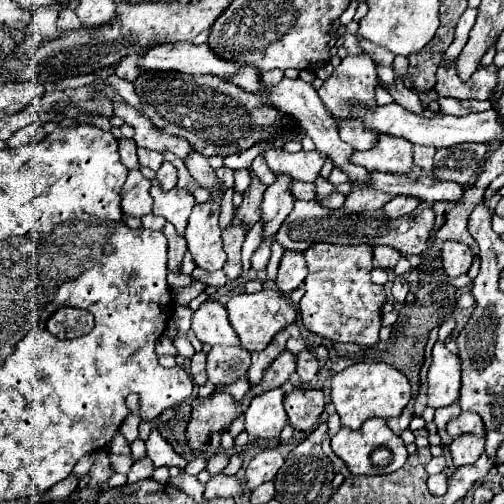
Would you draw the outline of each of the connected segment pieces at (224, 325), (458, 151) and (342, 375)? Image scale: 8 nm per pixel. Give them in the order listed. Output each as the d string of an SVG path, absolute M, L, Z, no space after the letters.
M216 299L204 301L200 309L194 311L192 331L202 343L208 343L208 345L238 345L240 343L240 339L236 337L228 321L226 307Z
M462 143L448 149L440 149L434 155L434 173L438 181L454 181L460 185L474 183L480 175L488 145L484 143Z
M354 363L332 377L330 397L332 405L336 407L336 413L340 415L342 427L360 429L360 425L372 417L398 417L408 405L412 391L408 379L398 369L386 363Z

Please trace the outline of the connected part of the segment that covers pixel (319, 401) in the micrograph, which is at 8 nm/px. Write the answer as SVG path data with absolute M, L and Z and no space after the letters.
M294 389L284 397L284 409L294 429L310 431L324 411L324 395L318 389Z

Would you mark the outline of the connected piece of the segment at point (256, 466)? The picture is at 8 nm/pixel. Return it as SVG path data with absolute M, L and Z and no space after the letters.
M266 449L258 453L246 467L246 483L244 483L246 491L254 491L258 485L272 481L282 463L284 459L276 449Z

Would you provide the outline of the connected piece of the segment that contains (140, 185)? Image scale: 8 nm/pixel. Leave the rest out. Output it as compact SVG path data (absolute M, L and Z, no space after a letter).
M130 171L128 179L122 187L122 215L124 217L144 217L152 213L152 197L150 197L150 179L142 177L142 173Z

